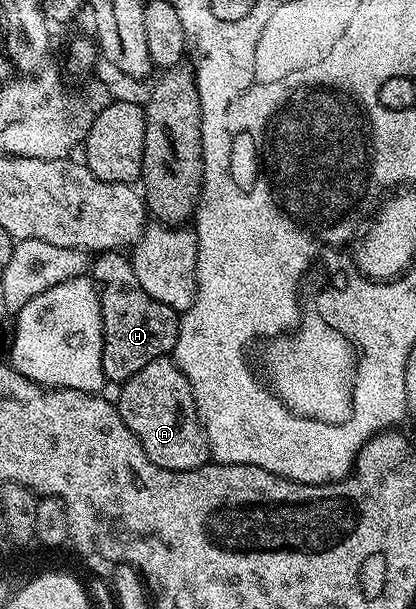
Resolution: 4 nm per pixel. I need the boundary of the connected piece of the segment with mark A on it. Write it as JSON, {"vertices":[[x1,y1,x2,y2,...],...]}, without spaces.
{"vertices":[[171,355,146,362,138,374,123,381,119,388,118,407,122,422,126,422,128,429,138,438,150,462,175,472,192,472,209,463,208,443,196,416,190,382]]}

